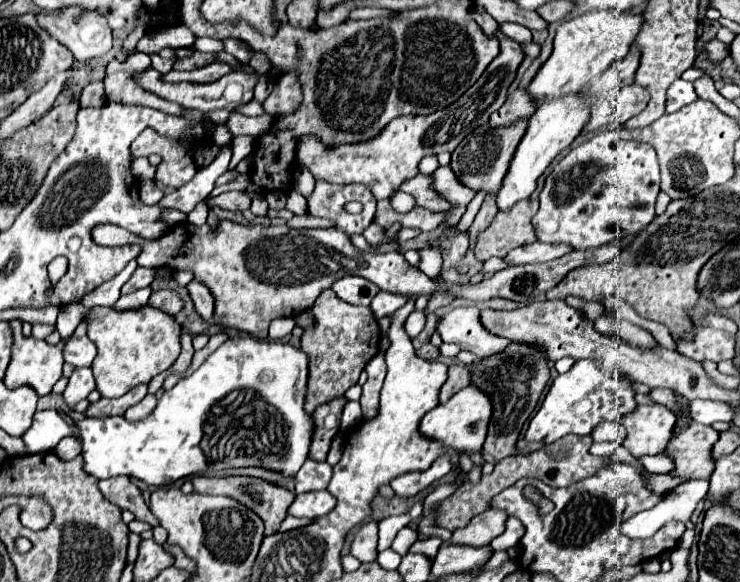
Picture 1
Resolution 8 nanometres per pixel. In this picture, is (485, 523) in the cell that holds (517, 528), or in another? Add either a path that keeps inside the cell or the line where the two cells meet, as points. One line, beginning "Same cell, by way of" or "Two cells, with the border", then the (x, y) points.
Two cells, with the border (490, 545), (493, 539), (496, 539), (505, 531), (506, 522), (510, 516)

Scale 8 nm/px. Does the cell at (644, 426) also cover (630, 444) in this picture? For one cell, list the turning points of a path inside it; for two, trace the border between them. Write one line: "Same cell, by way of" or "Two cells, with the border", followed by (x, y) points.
Same cell, by way of (639, 435)

